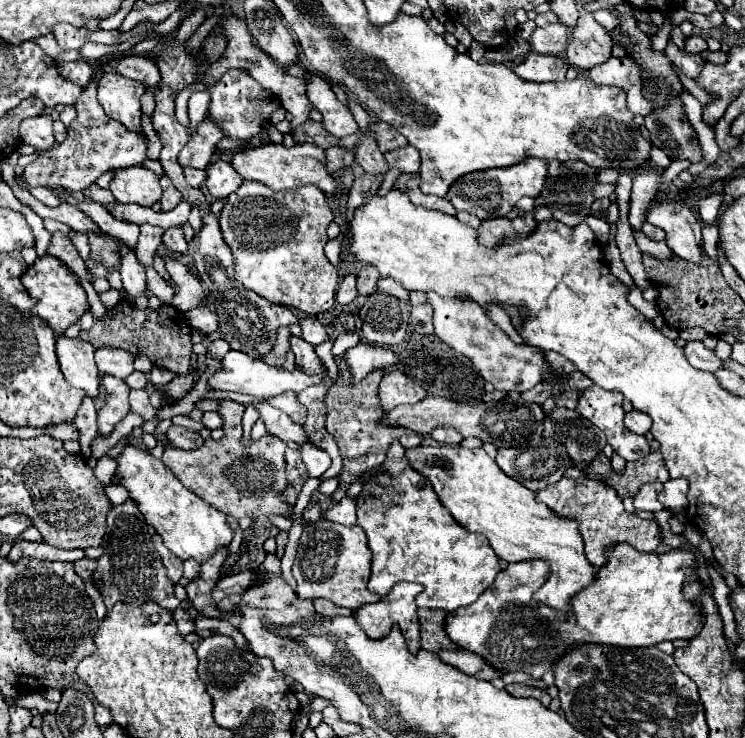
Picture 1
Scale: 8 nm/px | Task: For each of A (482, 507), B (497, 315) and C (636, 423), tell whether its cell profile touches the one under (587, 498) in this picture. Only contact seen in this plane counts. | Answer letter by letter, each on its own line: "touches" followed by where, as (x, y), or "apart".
A: touches (578, 527)
B: apart
C: apart

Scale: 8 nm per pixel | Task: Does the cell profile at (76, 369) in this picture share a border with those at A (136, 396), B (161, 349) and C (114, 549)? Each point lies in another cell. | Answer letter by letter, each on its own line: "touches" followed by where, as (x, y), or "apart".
A: apart
B: touches (88, 341)
C: apart

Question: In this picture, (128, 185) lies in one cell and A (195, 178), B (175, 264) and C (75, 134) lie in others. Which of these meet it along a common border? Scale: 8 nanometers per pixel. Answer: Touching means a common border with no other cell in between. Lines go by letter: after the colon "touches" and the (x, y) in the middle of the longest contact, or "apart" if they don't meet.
A: apart
B: apart
C: touches (126, 167)

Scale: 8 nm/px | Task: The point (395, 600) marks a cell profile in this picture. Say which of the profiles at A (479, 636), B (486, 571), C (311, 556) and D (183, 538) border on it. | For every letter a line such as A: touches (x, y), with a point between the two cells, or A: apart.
A: apart
B: touches (408, 581)
C: touches (368, 603)
D: apart

